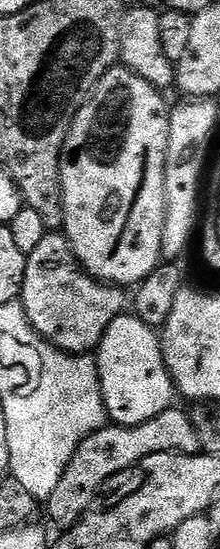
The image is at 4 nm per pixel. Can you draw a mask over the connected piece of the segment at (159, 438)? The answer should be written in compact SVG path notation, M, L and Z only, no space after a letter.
M171 408L160 412L158 416L153 416L152 420L135 426L119 426L107 424L94 434L90 434L76 448L68 468L64 468L64 476L60 476L60 484L52 491L52 496L45 499L44 512L61 528L75 526L81 518L88 512L91 504L98 499L104 487L113 480L117 474L124 472L128 467L135 466L141 458L146 458L150 454L197 454L202 450L200 436L189 413L185 409Z

